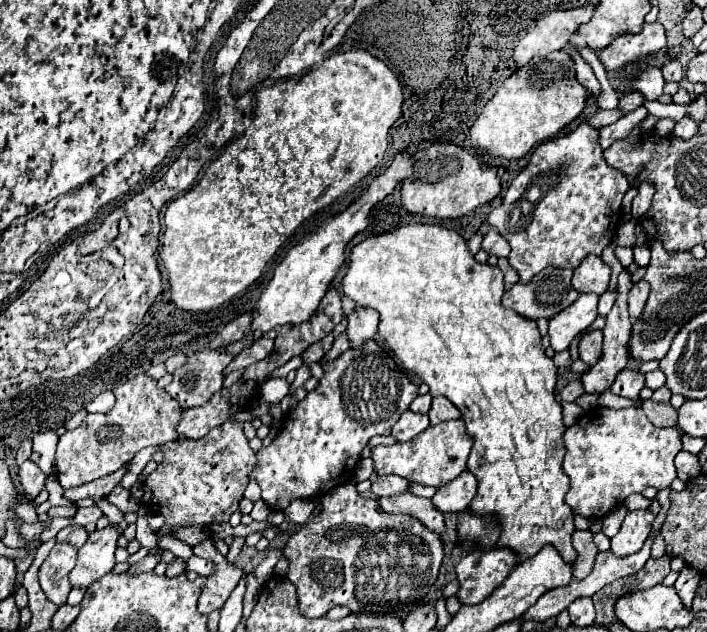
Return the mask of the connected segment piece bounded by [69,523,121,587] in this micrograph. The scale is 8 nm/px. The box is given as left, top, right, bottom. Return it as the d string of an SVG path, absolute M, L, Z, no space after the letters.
M107 525L89 535L87 543L79 549L79 559L71 571L73 587L89 587L99 577L107 575L115 567L115 549L121 531L117 525Z

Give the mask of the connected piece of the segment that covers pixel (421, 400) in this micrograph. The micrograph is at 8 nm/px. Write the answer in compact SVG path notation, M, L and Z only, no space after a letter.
M427 393L427 395L419 395L419 397L411 403L409 409L415 411L415 413L427 413L429 407L431 407L431 395Z

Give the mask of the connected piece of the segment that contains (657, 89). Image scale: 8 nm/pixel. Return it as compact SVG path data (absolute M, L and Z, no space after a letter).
M651 67L643 73L639 73L635 77L635 81L631 83L631 91L637 91L641 93L647 101L653 101L657 99L661 93L663 93L663 75L661 75L661 69L659 67Z

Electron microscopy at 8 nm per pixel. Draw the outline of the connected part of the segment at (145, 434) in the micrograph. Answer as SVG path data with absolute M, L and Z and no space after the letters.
M137 375L113 389L117 403L109 413L87 415L85 421L59 437L55 453L55 471L63 489L79 487L97 477L105 477L125 463L129 463L137 451L149 445L161 445L175 441L175 425L181 419L181 407L163 389L157 387L147 375Z

